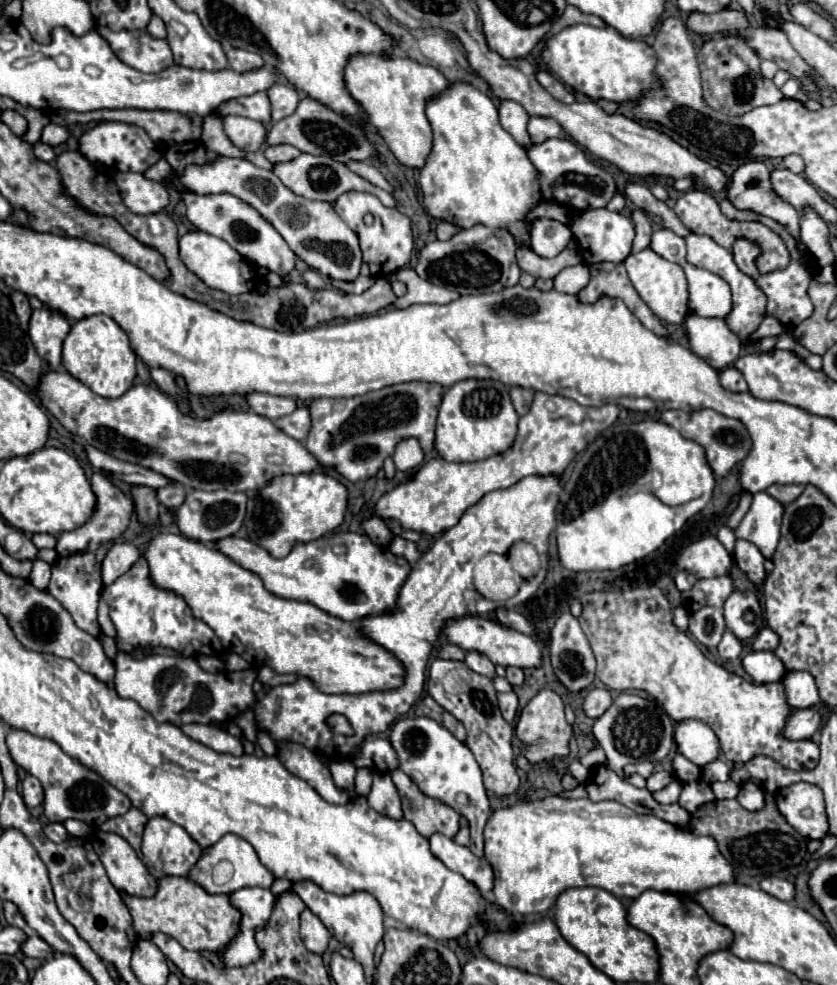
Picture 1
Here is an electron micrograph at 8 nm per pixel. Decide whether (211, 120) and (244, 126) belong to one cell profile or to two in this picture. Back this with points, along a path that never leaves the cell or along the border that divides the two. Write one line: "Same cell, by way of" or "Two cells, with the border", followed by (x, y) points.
Two cells, with the border (221, 117), (224, 131), (226, 132), (226, 135), (232, 140), (232, 143), (235, 143), (236, 147), (243, 149), (245, 152), (249, 154)

